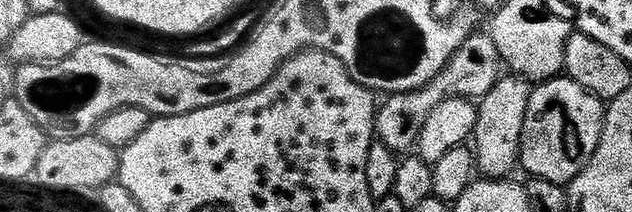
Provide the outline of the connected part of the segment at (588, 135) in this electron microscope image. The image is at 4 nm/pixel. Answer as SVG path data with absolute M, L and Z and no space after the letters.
M557 76L549 81L539 83L531 91L524 131L521 134L519 165L528 176L550 180L554 184L567 187L582 173L592 161L594 152L600 143L602 128L604 127L605 103L595 98L589 90L584 90L578 83L567 76Z

